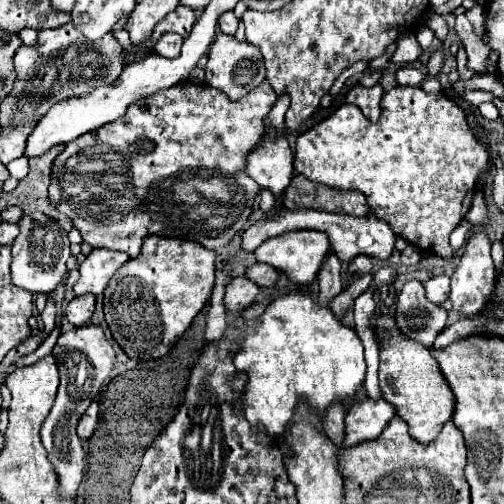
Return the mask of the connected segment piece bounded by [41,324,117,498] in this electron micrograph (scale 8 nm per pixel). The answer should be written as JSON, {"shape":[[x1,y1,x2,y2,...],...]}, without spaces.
{"shape":[[87,324,87,326,75,328,67,334,61,334,57,338,55,348,53,348,53,356,57,358,61,384,59,384,57,400,55,400,47,420,41,426,41,442,47,450,49,462,59,478,59,496,61,498,75,498,77,488,83,480,83,466,85,466,85,462,83,462,85,452,83,452,83,446,77,438,75,428,77,428,79,418,87,410,87,406,99,394,99,388,105,382,105,378,109,376,109,372,113,370,117,358,115,358,113,346,105,338,105,332,93,324]]}

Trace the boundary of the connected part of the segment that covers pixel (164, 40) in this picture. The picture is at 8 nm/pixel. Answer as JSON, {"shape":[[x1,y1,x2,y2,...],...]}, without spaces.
{"shape":[[165,32,155,44,155,52,165,58,177,58,177,54,181,52,181,42,183,42,183,38,179,34]]}

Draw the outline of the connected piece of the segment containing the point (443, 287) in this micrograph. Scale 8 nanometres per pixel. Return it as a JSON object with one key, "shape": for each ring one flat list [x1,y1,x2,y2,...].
{"shape":[[435,276,425,282,427,298,433,304,443,304,449,298,449,276]]}

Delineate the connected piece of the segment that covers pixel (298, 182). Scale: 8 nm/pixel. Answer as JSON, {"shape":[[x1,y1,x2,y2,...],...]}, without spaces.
{"shape":[[295,174,283,194,283,206,289,210,315,208,327,212,341,212,351,216,367,216,369,208,365,196,357,190,339,190,321,182,313,182,303,174]]}

